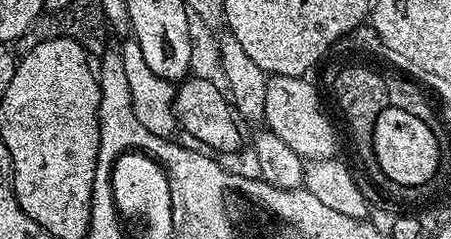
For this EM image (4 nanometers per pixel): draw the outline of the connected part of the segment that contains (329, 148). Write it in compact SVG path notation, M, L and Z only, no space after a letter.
M272 76L269 79L263 123L305 161L331 160L337 155L336 132L320 105L315 86L304 76Z

